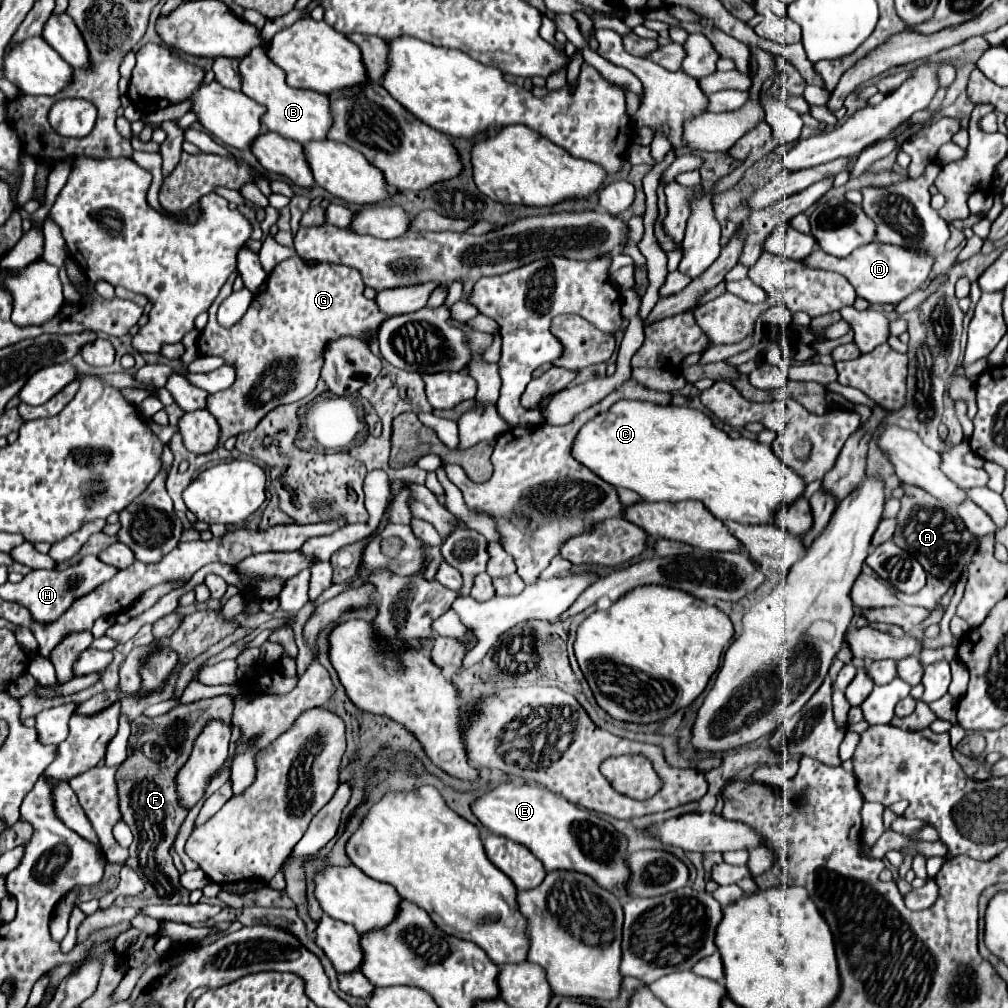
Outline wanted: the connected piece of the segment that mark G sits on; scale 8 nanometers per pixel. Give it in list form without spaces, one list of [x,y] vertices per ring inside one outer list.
[[[293,256],[289,260],[279,262],[273,268],[273,272],[269,274],[269,288],[263,294],[257,294],[253,298],[245,316],[233,328],[221,328],[215,320],[215,314],[222,301],[233,292],[235,276],[237,276],[237,272],[233,272],[229,276],[229,280],[221,288],[217,300],[211,304],[209,322],[199,334],[199,350],[209,350],[207,354],[221,356],[225,360],[225,364],[231,364],[237,370],[237,380],[231,388],[219,394],[210,394],[207,398],[206,409],[211,414],[215,414],[215,420],[219,422],[219,428],[221,428],[221,436],[219,436],[221,446],[229,436],[237,436],[239,432],[253,430],[259,424],[259,420],[267,412],[277,408],[279,404],[291,404],[291,402],[297,402],[297,400],[305,398],[307,394],[311,394],[319,380],[321,352],[323,352],[325,344],[329,344],[331,340],[335,340],[343,334],[361,338],[361,334],[365,330],[373,332],[373,336],[375,336],[379,324],[387,318],[383,312],[379,312],[379,308],[373,300],[367,300],[363,296],[365,284],[357,270],[353,270],[349,266],[339,266],[339,264],[317,264],[311,268],[299,256]]]

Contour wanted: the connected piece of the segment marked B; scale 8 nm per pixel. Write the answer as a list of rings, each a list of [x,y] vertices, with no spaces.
[[[255,48],[247,58],[241,60],[239,72],[243,78],[243,92],[253,98],[259,104],[265,104],[267,114],[263,116],[263,124],[267,130],[277,132],[285,138],[297,140],[301,144],[313,142],[313,140],[327,140],[327,134],[333,126],[333,114],[331,114],[331,102],[325,94],[315,94],[313,90],[295,90],[287,86],[287,78],[279,66],[275,66],[263,48]]]

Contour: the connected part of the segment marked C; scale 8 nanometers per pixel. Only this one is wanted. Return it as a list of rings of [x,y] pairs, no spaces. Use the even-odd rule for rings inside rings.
[[[619,400],[607,412],[589,420],[577,434],[573,456],[613,486],[629,488],[649,502],[699,500],[719,520],[743,522],[749,526],[773,524],[781,506],[797,502],[805,494],[803,478],[787,468],[771,446],[749,438],[729,438],[709,416],[685,406],[655,406],[637,400]]]

